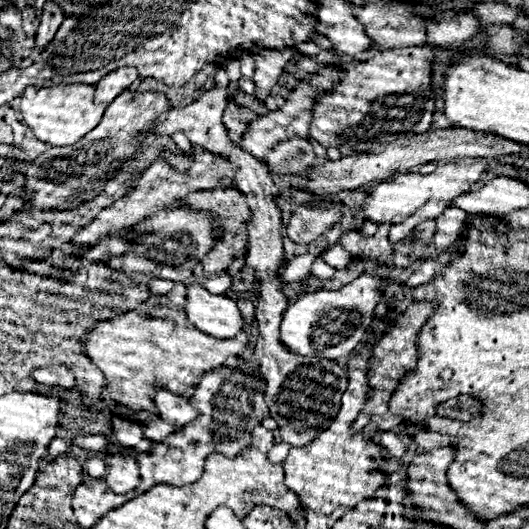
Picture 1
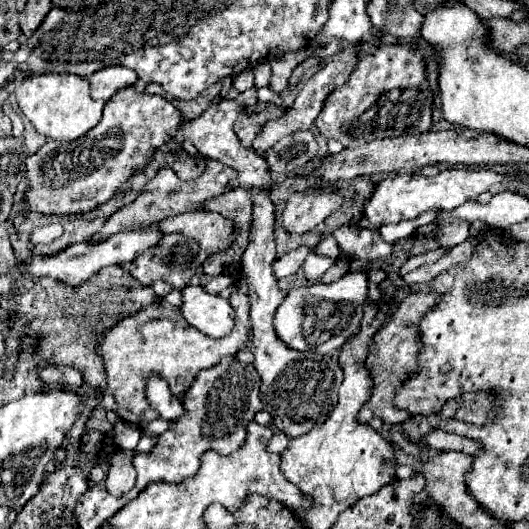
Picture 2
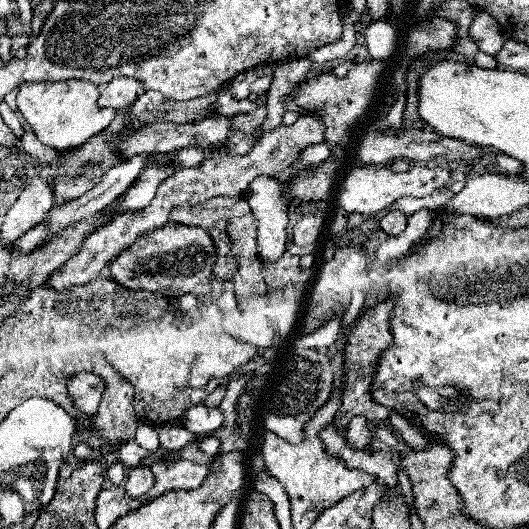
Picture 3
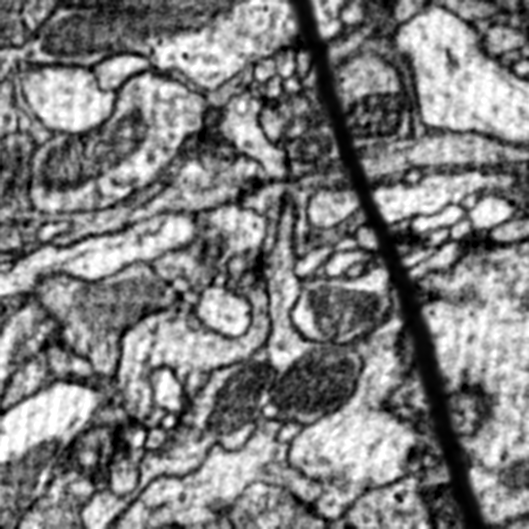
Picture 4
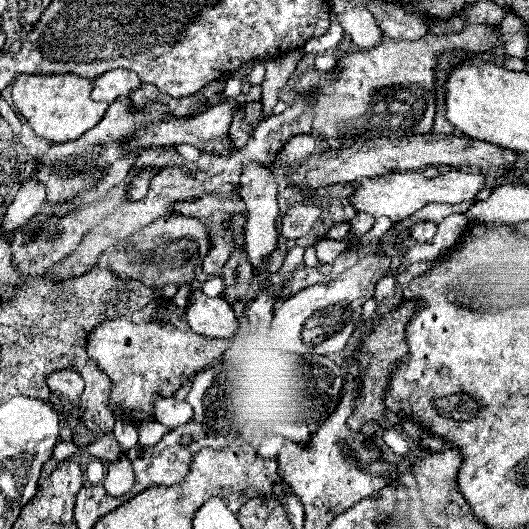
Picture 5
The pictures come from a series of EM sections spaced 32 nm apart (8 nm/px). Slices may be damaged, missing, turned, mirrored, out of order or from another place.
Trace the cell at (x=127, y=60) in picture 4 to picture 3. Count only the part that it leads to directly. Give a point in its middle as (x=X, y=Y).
(x=120, y=92)

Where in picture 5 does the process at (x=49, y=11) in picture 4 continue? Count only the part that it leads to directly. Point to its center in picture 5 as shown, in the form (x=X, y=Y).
(x=38, y=1)

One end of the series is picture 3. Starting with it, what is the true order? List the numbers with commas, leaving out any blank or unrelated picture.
3, 5, 1, 2, 4

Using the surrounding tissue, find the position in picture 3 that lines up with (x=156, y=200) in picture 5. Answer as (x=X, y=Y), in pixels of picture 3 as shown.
(x=161, y=206)

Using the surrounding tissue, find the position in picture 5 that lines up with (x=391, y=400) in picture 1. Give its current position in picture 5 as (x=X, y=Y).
(x=391, y=396)

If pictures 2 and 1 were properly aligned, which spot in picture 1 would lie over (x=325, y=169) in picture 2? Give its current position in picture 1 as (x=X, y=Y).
(x=327, y=179)

